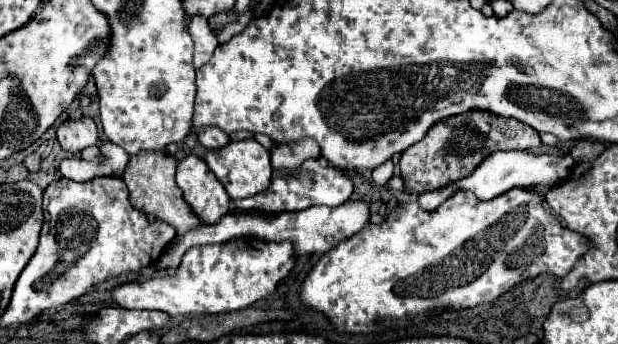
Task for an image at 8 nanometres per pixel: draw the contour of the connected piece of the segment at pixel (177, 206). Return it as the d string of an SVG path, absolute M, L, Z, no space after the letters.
M165 150L143 152L137 156L129 156L127 168L123 172L123 182L129 188L131 206L171 224L177 230L177 234L183 236L185 232L197 228L201 220L191 212L189 204L181 198L181 190L175 184L175 168L177 168L177 160L171 154L167 154Z

